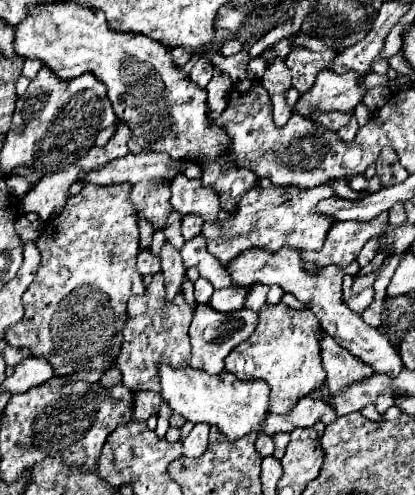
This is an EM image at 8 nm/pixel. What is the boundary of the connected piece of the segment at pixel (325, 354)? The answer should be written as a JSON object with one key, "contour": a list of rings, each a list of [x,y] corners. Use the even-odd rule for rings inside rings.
{"contour":[[[322,333],[322,367],[326,371],[326,385],[330,395],[338,395],[352,383],[372,375],[372,367],[356,359],[326,333]]]}

